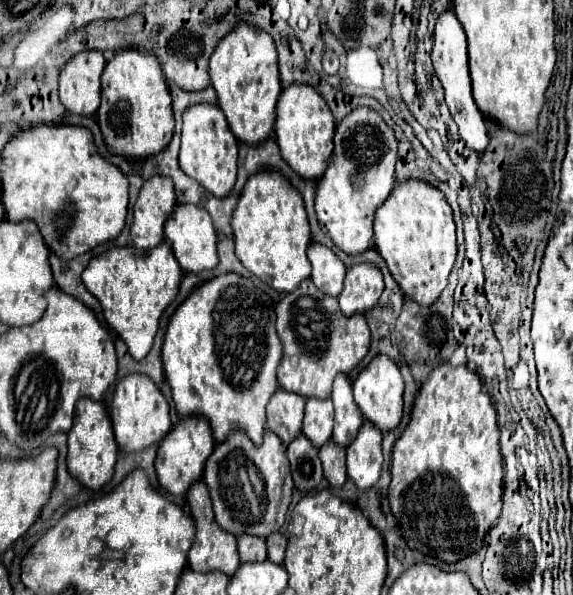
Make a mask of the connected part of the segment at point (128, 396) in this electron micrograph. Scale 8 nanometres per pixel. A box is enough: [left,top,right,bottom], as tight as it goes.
[110,373,170,453]

